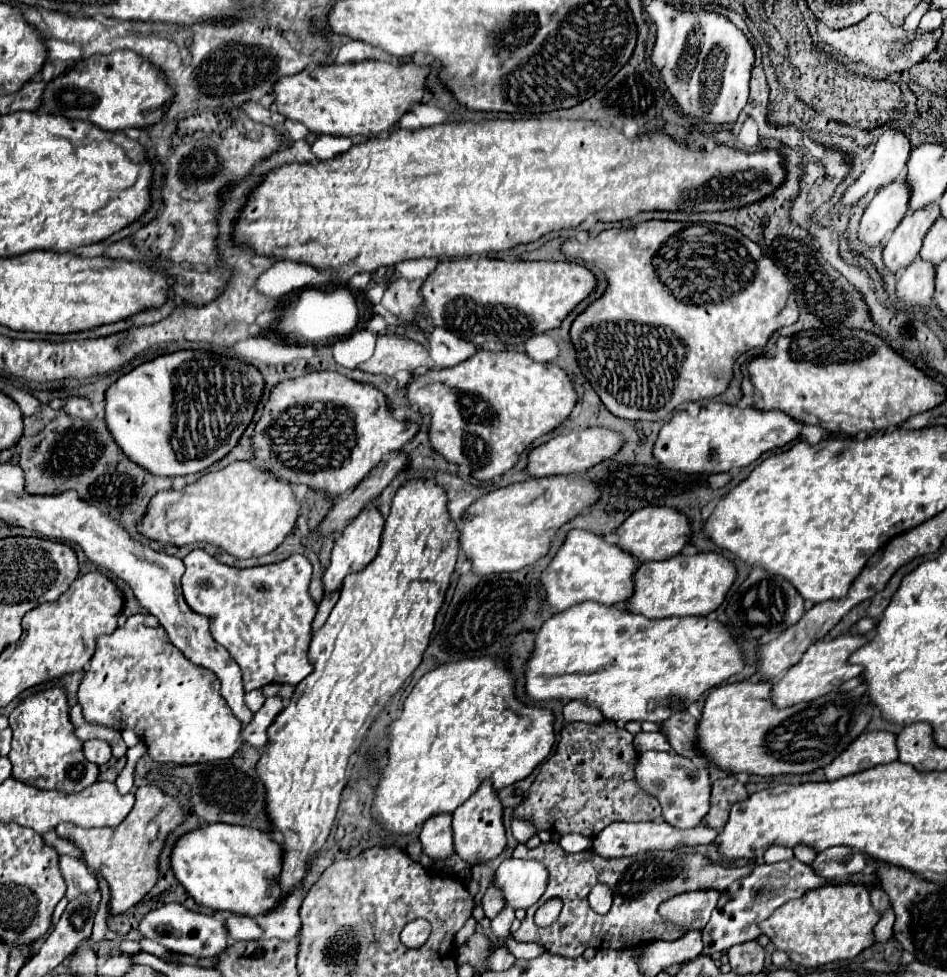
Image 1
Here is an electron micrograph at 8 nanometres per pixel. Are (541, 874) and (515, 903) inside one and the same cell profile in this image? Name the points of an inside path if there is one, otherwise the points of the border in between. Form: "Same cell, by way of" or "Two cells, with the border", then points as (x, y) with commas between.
Same cell, by way of (530, 890)

